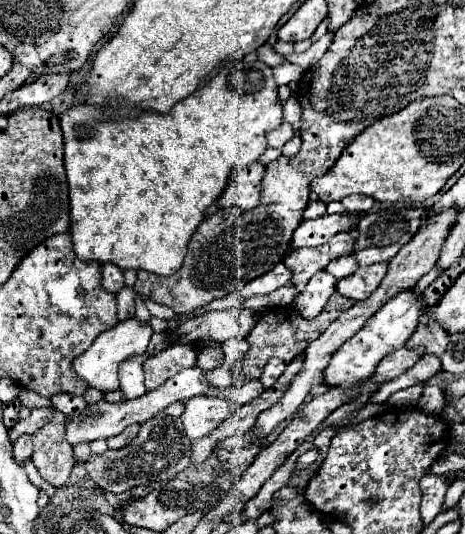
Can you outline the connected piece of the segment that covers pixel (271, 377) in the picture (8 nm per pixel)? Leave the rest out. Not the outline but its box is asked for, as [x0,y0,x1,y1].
[261,358,285,388]

